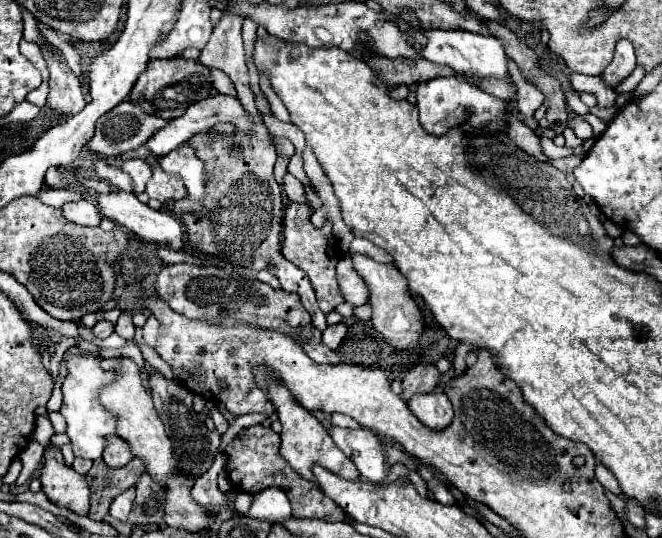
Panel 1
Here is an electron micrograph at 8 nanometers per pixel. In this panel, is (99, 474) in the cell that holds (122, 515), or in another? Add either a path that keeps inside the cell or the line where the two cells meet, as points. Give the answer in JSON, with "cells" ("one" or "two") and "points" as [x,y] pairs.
{"cells":"two","points":[[109,515],[109,508],[112,504],[112,501],[118,495],[124,493],[124,491],[130,490],[131,488],[135,488]]}

